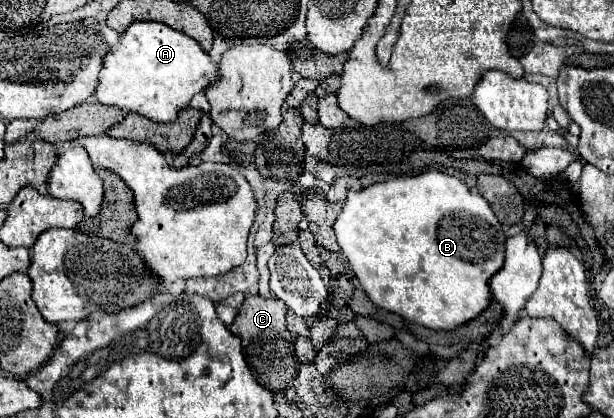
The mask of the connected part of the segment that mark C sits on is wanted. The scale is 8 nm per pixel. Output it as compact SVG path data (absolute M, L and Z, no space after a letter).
M249 296L237 310L235 322L229 326L229 330L243 342L243 356L247 360L251 374L273 396L285 394L289 388L293 388L293 382L297 382L299 358L295 354L295 338L285 326L285 312L287 312L285 304L281 304L281 300L277 298Z

